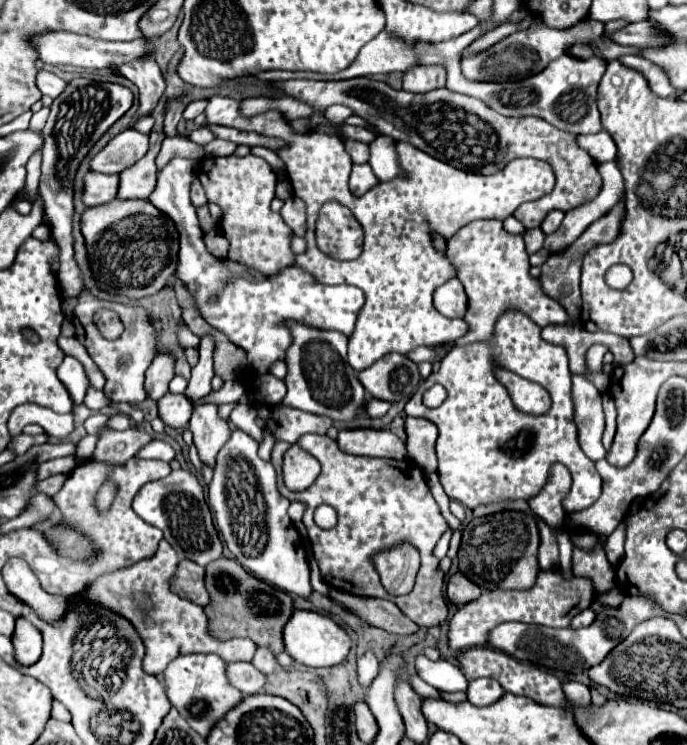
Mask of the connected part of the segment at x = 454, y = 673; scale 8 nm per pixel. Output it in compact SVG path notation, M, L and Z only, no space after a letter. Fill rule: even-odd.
M418 656L416 672L426 684L434 686L436 690L444 690L444 692L466 692L468 690L468 680L464 672L452 662L446 662L446 660L432 662L426 656Z

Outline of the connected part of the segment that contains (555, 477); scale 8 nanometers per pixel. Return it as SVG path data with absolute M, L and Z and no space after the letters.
M554 464L554 468L550 470L550 480L548 480L544 492L528 502L532 512L538 518L542 518L546 524L550 524L552 528L560 528L564 522L566 512L562 508L562 500L566 498L570 484L572 484L570 472L562 464Z

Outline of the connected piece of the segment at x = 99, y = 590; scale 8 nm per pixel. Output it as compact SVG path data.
M162 540L162 544L158 546L158 552L150 560L142 560L130 568L100 576L88 588L86 598L90 602L98 602L126 616L134 624L134 628L138 628L138 634L142 636L146 646L144 670L148 674L156 674L156 676L162 674L164 668L182 654L196 654L196 652L218 654L222 660L232 662L228 668L228 676L230 676L230 682L240 692L246 692L246 694L264 692L266 674L256 670L254 664L248 664L256 652L256 644L248 638L230 638L230 640L212 638L208 632L208 616L204 608L192 602L186 602L170 592L170 578L174 576L178 564L180 564L178 554L166 540Z

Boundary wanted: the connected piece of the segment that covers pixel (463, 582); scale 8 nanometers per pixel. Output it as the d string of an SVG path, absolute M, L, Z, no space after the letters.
M456 572L448 578L448 584L446 584L446 592L448 592L448 600L454 604L454 606L462 606L470 600L476 600L480 596L480 586L474 584L472 580L468 580L462 572Z

